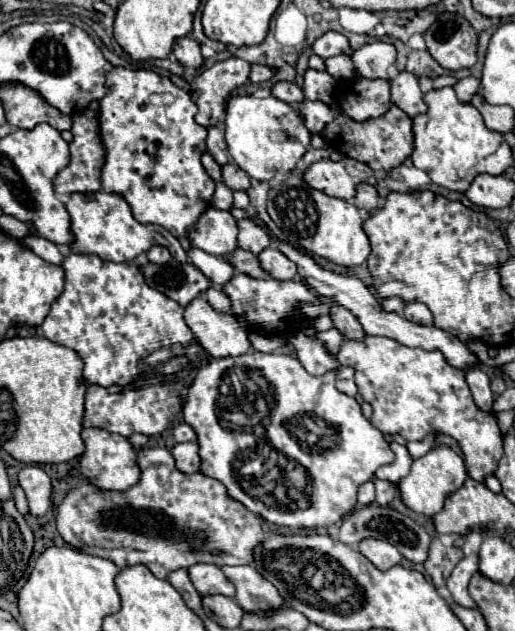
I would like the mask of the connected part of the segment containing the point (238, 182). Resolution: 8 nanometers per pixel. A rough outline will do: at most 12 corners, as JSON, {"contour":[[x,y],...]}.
{"contour":[[233,161],[223,167],[223,183],[233,191],[249,189],[249,175]]}

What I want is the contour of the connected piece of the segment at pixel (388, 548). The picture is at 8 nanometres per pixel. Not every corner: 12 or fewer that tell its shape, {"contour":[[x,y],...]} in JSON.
{"contour":[[365,539],[359,551],[381,571],[401,563],[387,541]]}

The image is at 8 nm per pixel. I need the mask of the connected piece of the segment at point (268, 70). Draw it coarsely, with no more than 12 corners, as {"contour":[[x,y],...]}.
{"contour":[[267,65],[251,67],[251,81],[263,83],[275,75]]}

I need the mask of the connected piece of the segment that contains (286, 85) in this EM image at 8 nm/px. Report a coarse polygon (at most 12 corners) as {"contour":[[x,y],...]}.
{"contour":[[279,81],[271,89],[277,99],[299,105],[305,99],[301,87]]}

